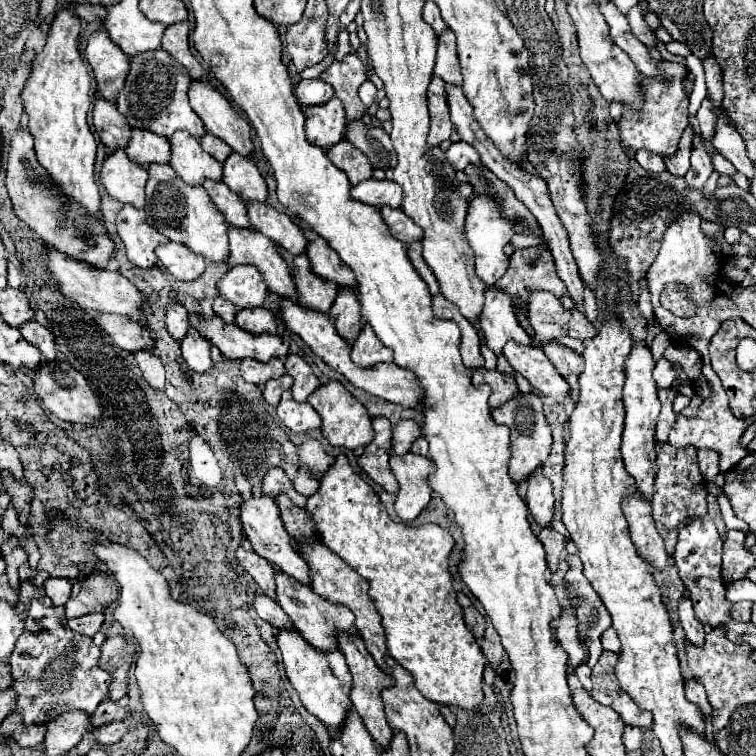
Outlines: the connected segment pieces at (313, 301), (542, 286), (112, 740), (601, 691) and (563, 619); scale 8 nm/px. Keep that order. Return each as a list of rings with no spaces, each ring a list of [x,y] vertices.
[[[300,254],[294,258],[292,278],[294,278],[296,292],[300,296],[302,306],[328,313],[338,292],[336,282],[326,282],[324,278],[314,274],[306,254]]]
[[[524,248],[524,250],[516,250],[510,256],[510,266],[506,270],[506,274],[496,282],[496,286],[508,294],[512,294],[512,298],[520,296],[522,298],[522,312],[520,312],[520,324],[522,328],[532,334],[532,328],[528,326],[528,320],[524,318],[526,308],[526,298],[530,290],[550,290],[552,294],[558,294],[558,298],[562,294],[566,294],[566,284],[558,278],[556,270],[554,270],[554,260],[552,254],[544,248]]]
[[[112,722],[106,726],[100,726],[96,730],[96,742],[106,746],[106,744],[116,744],[124,734],[128,732],[128,724],[126,722]]]
[[[604,650],[596,666],[592,668],[592,696],[606,706],[612,706],[626,724],[638,726],[638,728],[650,728],[652,726],[652,714],[646,714],[646,710],[640,710],[638,704],[618,686],[614,664],[618,660],[616,652]]]
[[[562,608],[560,618],[556,618],[554,626],[558,630],[558,642],[568,652],[568,672],[572,672],[572,668],[578,666],[580,662],[584,662],[584,658],[586,658],[582,644],[578,640],[578,618],[574,618],[572,612]]]

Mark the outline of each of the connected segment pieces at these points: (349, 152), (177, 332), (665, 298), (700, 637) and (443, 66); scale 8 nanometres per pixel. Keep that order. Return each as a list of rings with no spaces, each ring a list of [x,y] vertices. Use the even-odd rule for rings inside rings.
[[[340,140],[336,146],[328,148],[326,156],[330,158],[330,162],[336,168],[346,172],[352,186],[356,186],[362,180],[368,180],[372,176],[372,166],[370,166],[368,158],[358,148],[350,146],[350,142],[346,142],[346,140]]]
[[[170,302],[166,308],[166,328],[174,340],[182,340],[188,330],[188,312],[180,302]]]
[[[668,284],[660,296],[660,302],[676,316],[694,316],[694,304],[690,302],[690,296],[682,284]]]
[[[684,594],[678,602],[678,614],[680,614],[680,624],[686,632],[686,638],[696,644],[696,646],[702,646],[704,644],[704,628],[702,628],[702,622],[698,622],[698,618],[694,616],[694,610],[692,610],[692,602],[688,600],[690,596]]]
[[[446,28],[440,34],[434,74],[440,76],[448,84],[462,84],[460,64],[458,64],[458,56],[456,56],[456,38],[454,38],[454,32],[450,28]]]

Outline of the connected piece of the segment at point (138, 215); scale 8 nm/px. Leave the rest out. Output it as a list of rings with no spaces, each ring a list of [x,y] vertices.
[[[124,204],[124,208],[118,212],[116,228],[126,246],[128,260],[134,266],[150,268],[158,262],[154,250],[158,244],[168,242],[168,238],[162,236],[158,230],[150,228],[150,224],[146,222],[144,210]]]

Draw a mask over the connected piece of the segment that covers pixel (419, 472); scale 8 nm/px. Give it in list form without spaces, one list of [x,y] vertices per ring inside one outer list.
[[[408,452],[404,456],[392,456],[390,468],[400,484],[398,498],[394,504],[396,514],[402,520],[414,520],[432,498],[432,490],[426,484],[426,476],[434,472],[434,466],[426,456]]]

